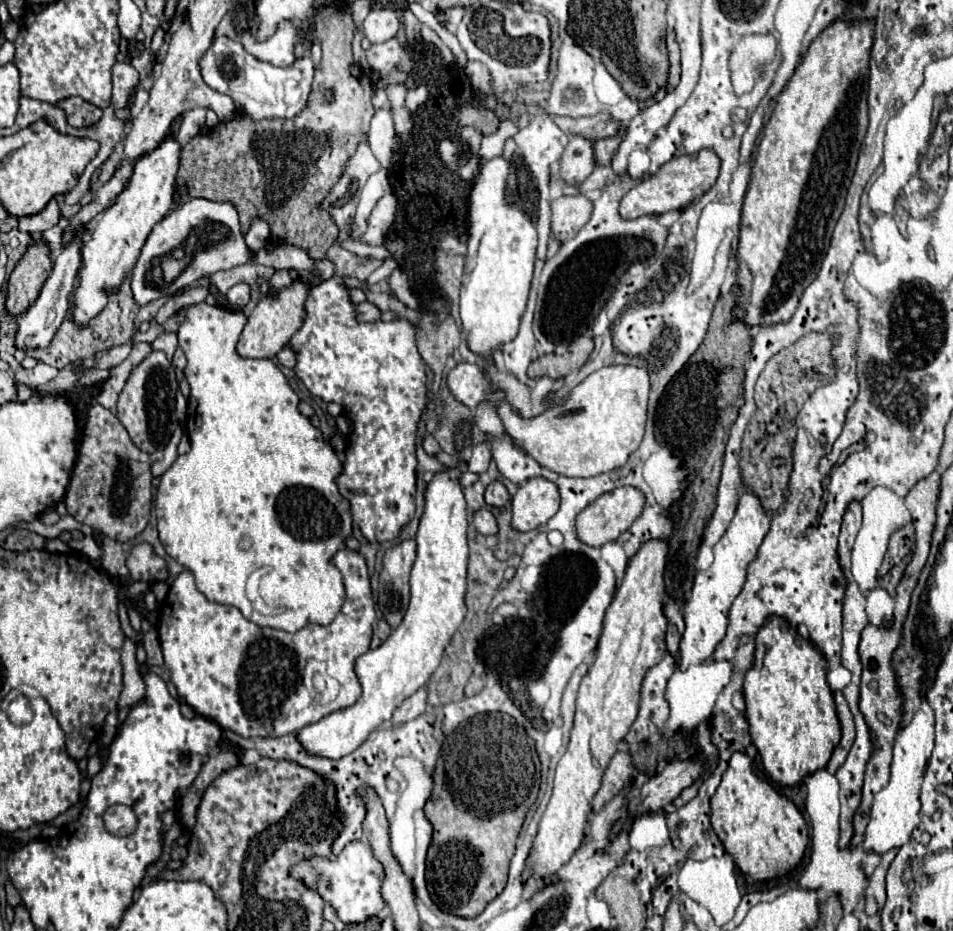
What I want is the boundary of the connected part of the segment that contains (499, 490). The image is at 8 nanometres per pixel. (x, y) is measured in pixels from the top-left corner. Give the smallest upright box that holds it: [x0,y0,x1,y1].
[485,482,509,510]

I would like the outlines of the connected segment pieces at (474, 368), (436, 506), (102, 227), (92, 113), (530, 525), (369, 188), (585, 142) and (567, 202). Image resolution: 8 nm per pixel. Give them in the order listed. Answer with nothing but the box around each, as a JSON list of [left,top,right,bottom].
[[449,364,649,478],[297,460,467,758],[73,134,181,324],[59,96,101,128],[513,476,561,532],[353,170,389,238],[555,134,597,186],[551,194,593,240]]

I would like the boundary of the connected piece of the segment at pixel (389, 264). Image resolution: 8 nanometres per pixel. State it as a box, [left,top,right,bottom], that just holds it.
[367,256,398,287]

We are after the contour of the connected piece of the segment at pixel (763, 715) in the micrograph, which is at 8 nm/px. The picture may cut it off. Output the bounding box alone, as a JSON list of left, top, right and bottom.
[743,616,841,786]

